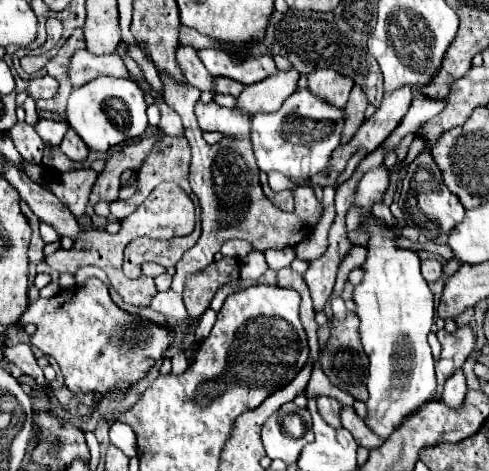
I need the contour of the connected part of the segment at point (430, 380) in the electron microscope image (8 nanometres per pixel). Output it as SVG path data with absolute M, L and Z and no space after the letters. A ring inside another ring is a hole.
M369 214L367 218L363 218L361 230L367 232L369 240L365 246L367 258L361 264L361 268L365 268L365 274L363 274L361 284L355 286L355 290L353 290L353 302L355 302L355 314L359 318L359 338L361 338L361 344L367 352L367 356L369 356L367 426L385 440L387 436L391 436L391 432L395 432L401 426L403 418L409 412L413 412L415 408L419 408L421 404L425 404L437 388L435 370L433 370L433 356L431 356L431 348L427 344L427 334L431 332L433 314L435 314L433 312L433 292L431 292L429 284L425 282L425 278L421 276L419 256L411 250L399 248L397 246L399 236L389 226L379 226L377 216ZM397 348L411 348L411 354L405 356L405 354L397 352Z

